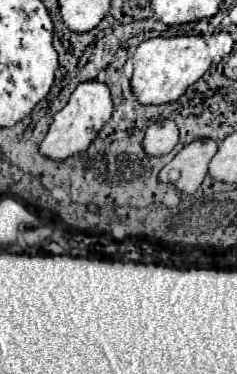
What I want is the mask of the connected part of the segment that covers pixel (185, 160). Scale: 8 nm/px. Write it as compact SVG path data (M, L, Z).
M197 138L193 140L189 146L185 146L159 174L159 178L163 182L167 182L167 174L171 170L179 170L179 180L175 182L175 186L185 192L185 194L193 194L203 178L209 172L209 162L217 152L217 142L211 138Z

